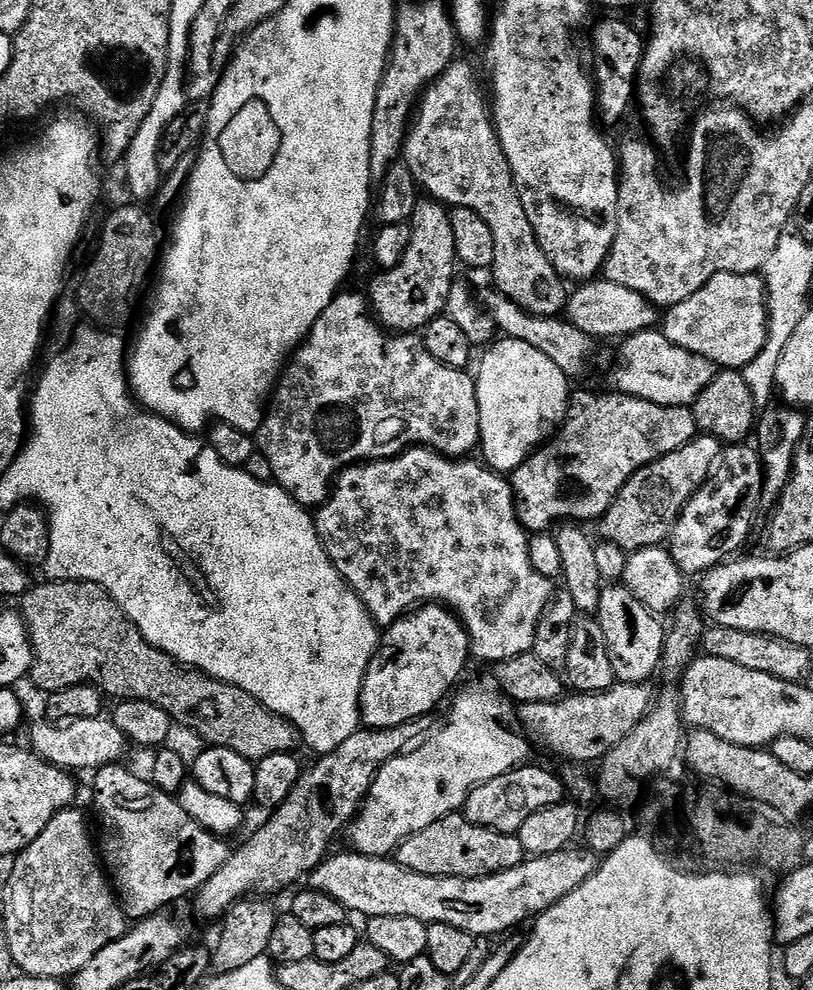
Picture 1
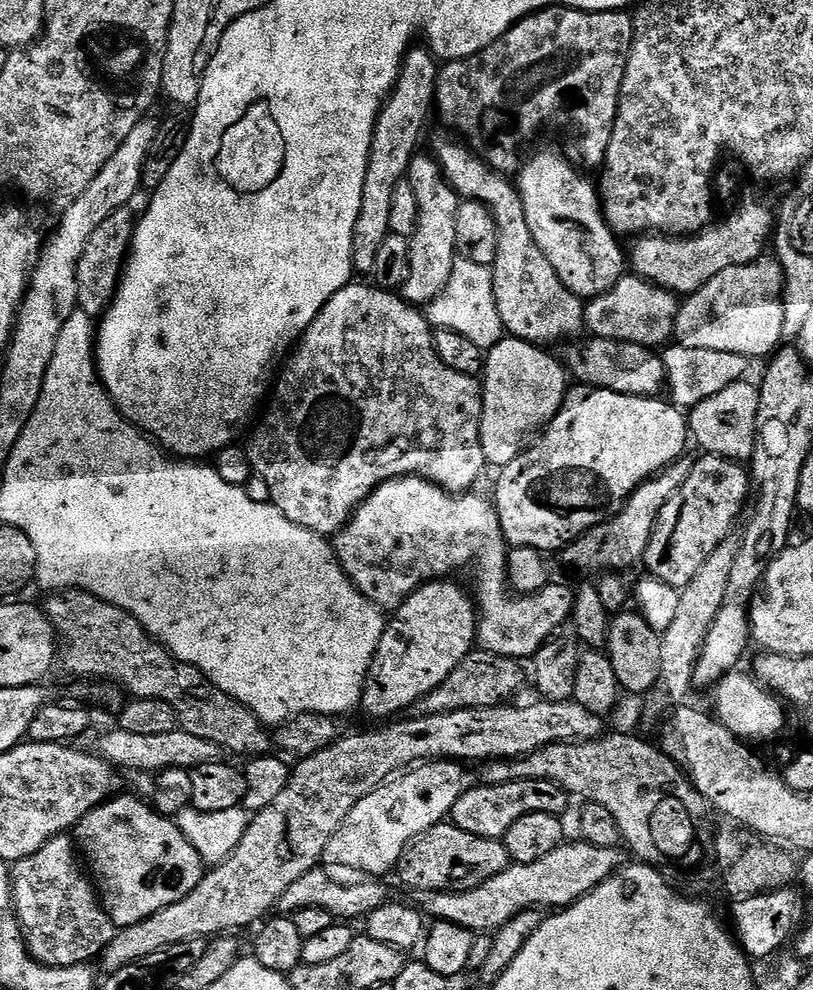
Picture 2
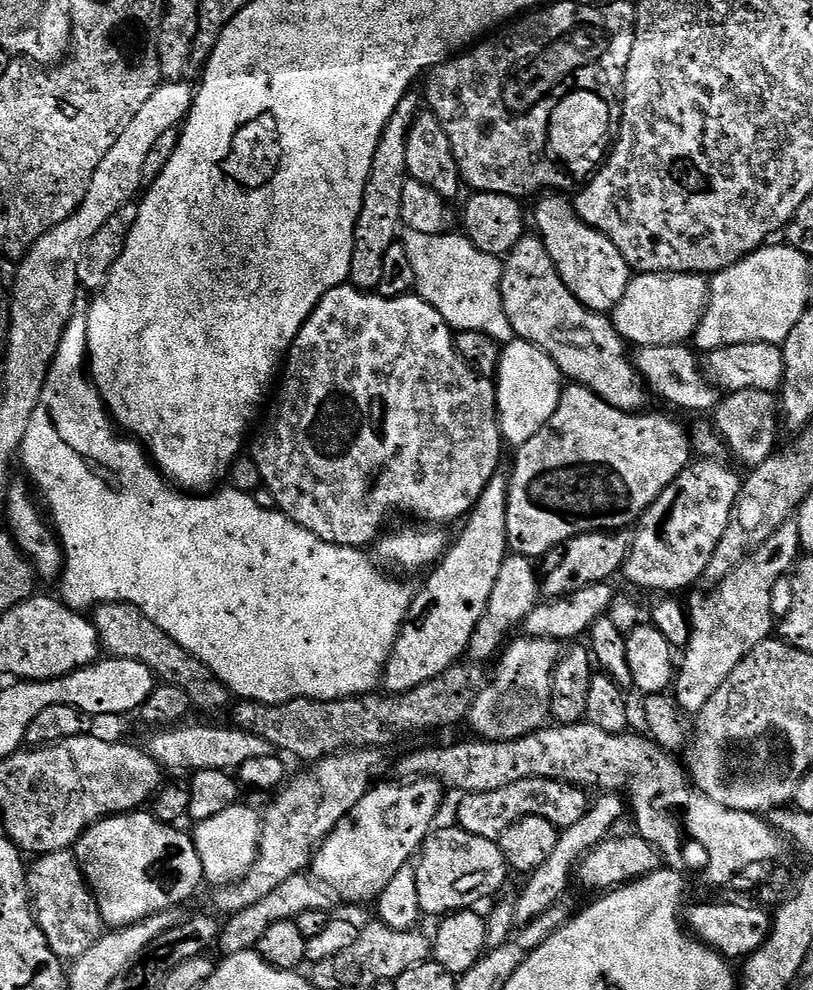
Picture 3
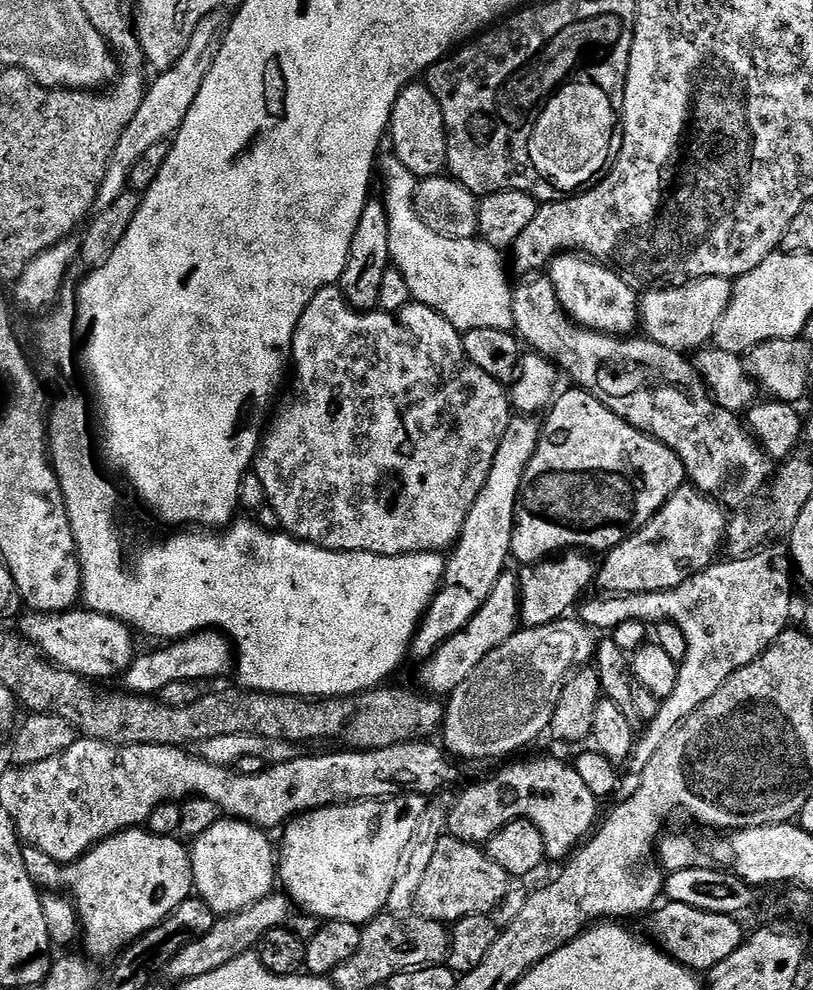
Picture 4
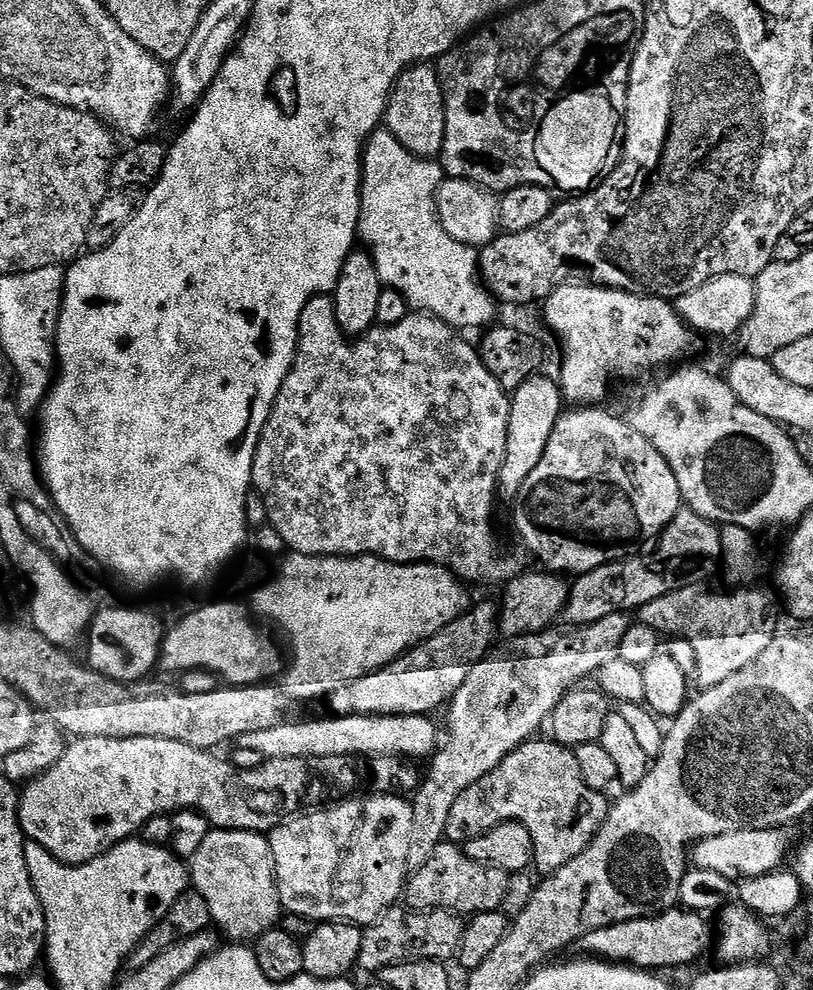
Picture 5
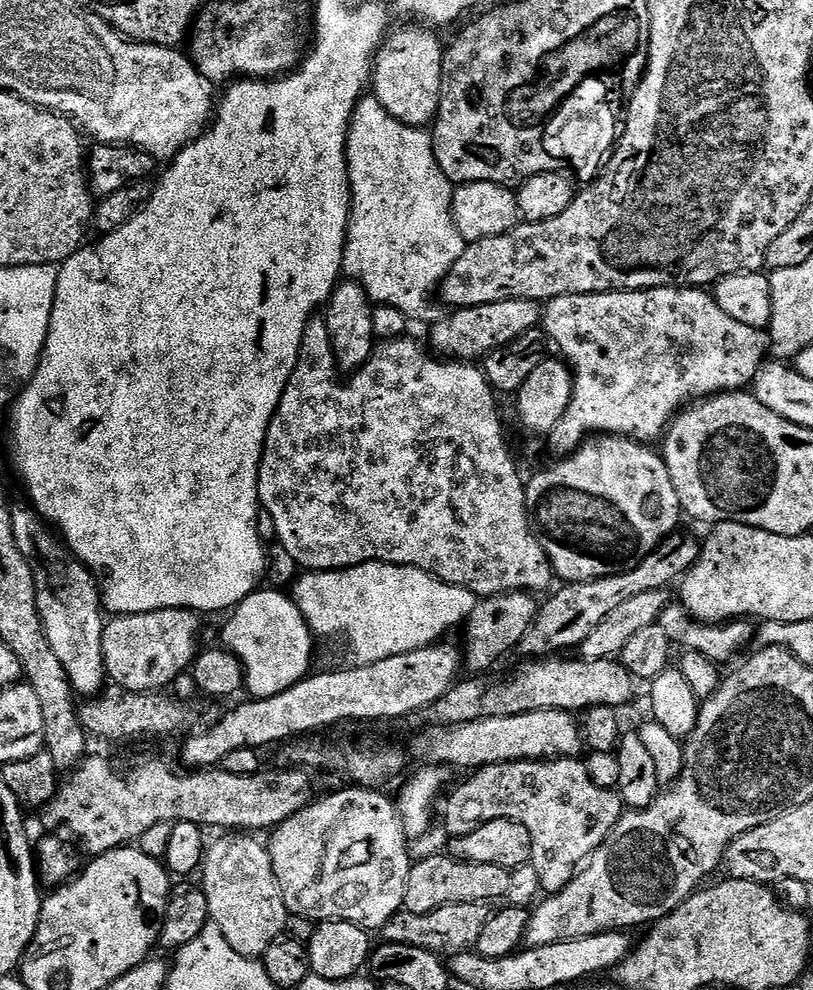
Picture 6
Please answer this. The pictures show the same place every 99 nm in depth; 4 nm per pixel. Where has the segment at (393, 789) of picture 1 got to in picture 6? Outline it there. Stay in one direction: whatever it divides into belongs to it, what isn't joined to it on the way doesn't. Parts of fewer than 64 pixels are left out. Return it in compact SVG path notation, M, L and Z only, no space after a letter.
M344 787L348 788L313 799L311 804L298 810L298 814L276 825L270 832L272 841L267 841L266 847L291 915L305 916L314 922L341 920L365 930L382 930L404 906L406 878L414 863L413 857L408 857L410 841L393 797L391 800L383 796L385 793L380 790Z

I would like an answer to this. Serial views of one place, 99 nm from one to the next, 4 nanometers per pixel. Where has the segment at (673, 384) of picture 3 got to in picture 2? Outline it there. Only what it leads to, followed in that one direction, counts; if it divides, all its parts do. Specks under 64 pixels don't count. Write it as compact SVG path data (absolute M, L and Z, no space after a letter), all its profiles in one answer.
M588 338L581 348L572 348L562 356L567 371L581 384L609 388L627 396L659 397L666 388L664 358L659 351L634 342Z

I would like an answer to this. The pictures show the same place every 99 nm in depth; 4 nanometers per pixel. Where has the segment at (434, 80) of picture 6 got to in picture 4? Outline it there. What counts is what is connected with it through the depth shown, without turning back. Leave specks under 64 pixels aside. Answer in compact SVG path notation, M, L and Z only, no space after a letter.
M413 82L401 90L392 107L387 135L390 144L392 140L391 151L415 177L438 176L447 169L448 135L442 118L442 106L438 106L438 98L434 98L427 83Z

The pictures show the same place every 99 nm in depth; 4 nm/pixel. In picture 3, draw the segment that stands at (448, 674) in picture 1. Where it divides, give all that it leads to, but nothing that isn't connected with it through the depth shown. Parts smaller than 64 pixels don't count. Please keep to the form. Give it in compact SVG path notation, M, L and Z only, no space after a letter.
M503 474L493 476L478 502L473 506L463 521L464 529L457 540L451 541L440 563L427 573L428 581L412 597L412 605L400 628L398 638L392 647L388 659L386 675L382 680L385 693L409 692L414 686L422 686L422 682L430 682L430 678L438 678L447 668L451 668L467 653L470 634L474 634L474 626L482 622L482 614L486 614L486 606L490 602L490 594L494 594L494 582L498 582L498 570L502 570L502 562L510 555L508 547L508 531L506 530L506 510L508 509L509 477Z

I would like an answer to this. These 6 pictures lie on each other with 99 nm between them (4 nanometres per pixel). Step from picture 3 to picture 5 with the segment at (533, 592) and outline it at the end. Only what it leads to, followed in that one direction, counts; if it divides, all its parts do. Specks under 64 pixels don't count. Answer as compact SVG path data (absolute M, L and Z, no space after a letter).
M480 604L469 607L464 615L450 622L442 630L435 632L429 640L415 644L394 662L338 686L327 697L331 711L337 716L426 716L435 713L435 708L443 709L452 699L452 695L466 682L470 670L478 661L483 660L493 647L492 639L498 636L498 608L493 604Z

